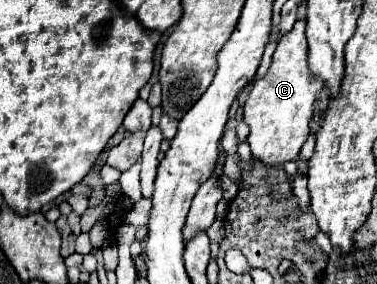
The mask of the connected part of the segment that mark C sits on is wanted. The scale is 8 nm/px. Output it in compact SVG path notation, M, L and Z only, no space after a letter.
M305 19L295 21L295 27L279 41L267 75L253 81L251 93L243 107L243 121L251 127L251 133L247 137L251 153L269 167L279 167L287 161L297 159L301 145L309 137L309 121L313 117L315 99L323 89L323 81L309 75L305 23Z

